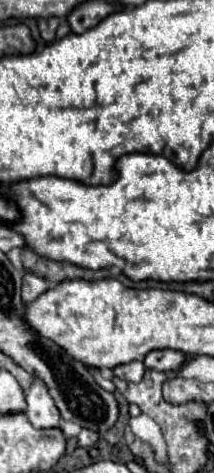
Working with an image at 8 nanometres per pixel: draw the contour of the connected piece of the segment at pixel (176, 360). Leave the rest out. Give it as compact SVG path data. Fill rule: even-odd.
M163 348L163 350L149 352L143 358L143 364L147 368L151 368L151 370L169 372L169 370L179 370L185 360L187 360L187 356L183 352L177 352L177 350L171 350L171 348Z

